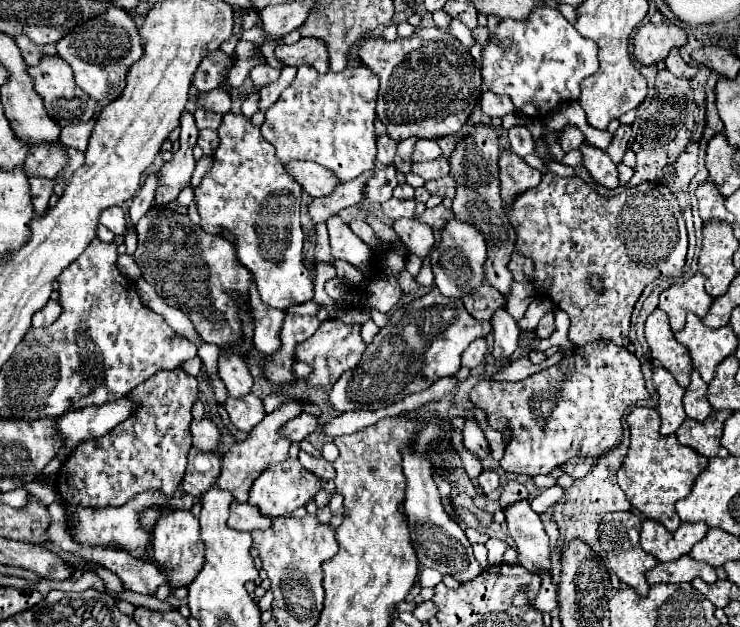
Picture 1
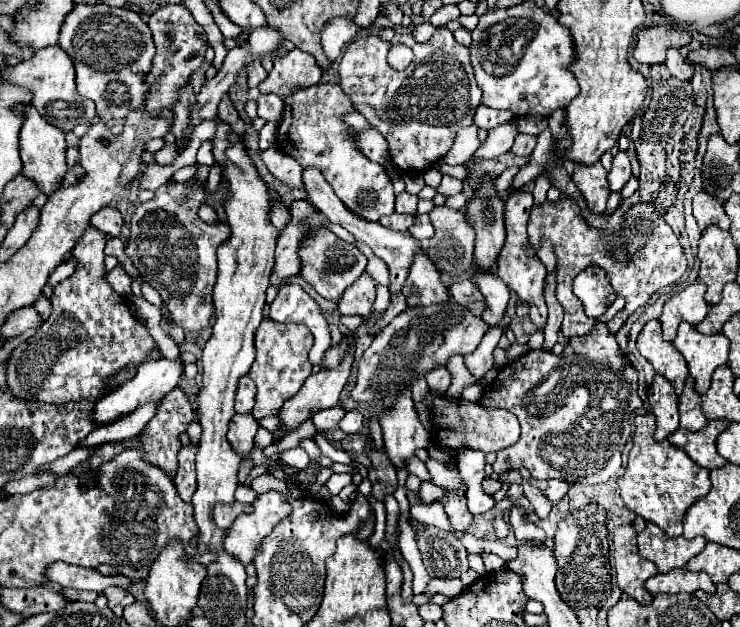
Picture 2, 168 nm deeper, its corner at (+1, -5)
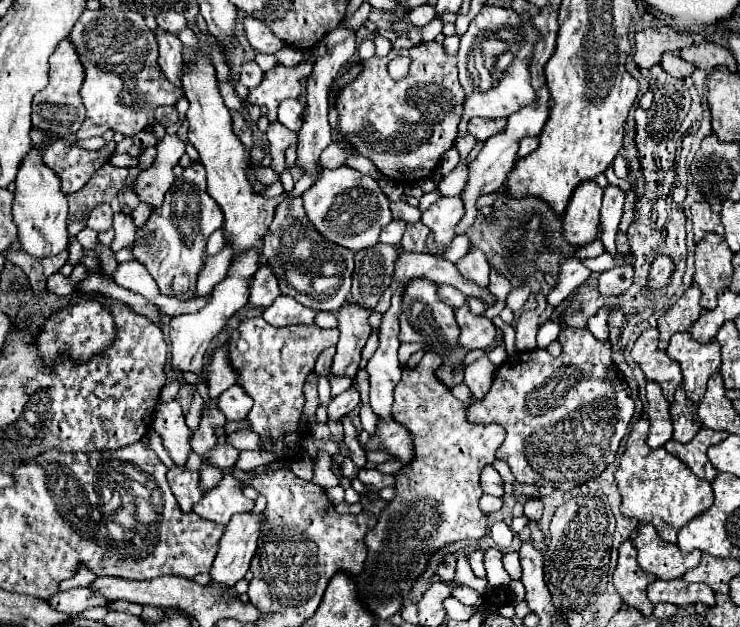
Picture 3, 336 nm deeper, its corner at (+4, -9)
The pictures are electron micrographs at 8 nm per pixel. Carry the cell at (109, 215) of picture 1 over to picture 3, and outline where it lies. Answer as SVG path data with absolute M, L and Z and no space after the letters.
M99 205L91 211L89 215L89 221L87 221L87 227L97 231L97 233L103 233L103 231L109 231L113 225L113 211L109 205Z

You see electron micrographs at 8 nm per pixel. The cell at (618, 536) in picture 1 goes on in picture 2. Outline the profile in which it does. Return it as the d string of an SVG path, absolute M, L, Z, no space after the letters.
M632 525L618 527L614 531L614 547L616 547L616 573L618 573L618 587L640 605L650 605L652 595L644 589L646 579L658 573L652 561L642 559L636 547L636 531Z

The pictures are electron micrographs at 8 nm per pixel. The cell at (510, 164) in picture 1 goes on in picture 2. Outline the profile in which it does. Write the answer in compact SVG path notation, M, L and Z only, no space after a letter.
M514 191L508 195L506 205L504 205L504 225L506 225L506 241L498 253L498 263L496 263L496 275L526 303L530 303L530 319L542 327L546 323L546 303L544 303L544 277L546 277L546 267L542 261L536 257L536 251L528 239L526 225L528 217L532 211L532 195L524 191Z

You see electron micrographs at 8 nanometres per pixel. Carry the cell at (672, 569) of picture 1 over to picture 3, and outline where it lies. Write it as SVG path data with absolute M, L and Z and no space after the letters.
M673 579L673 581L653 581L647 587L649 601L653 605L657 603L675 603L675 605L689 605L689 603L705 603L713 605L715 603L715 593L709 589L705 583L687 583L683 579Z

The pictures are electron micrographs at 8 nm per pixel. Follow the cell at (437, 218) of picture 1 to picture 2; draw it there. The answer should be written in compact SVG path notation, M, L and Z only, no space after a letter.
M416 215L414 217L414 225L410 229L410 235L420 239L420 241L426 241L432 237L432 223L428 221L428 215Z

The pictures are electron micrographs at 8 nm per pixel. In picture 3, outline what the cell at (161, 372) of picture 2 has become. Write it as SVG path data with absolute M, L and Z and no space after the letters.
M247 251L247 253L239 255L231 263L227 279L221 281L219 285L215 285L207 307L203 307L201 311L191 313L191 315L179 315L179 317L171 319L171 325L169 325L169 329L171 329L171 365L167 371L171 371L171 373L185 373L185 371L201 373L203 357L205 357L205 351L209 349L211 339L225 327L227 319L247 303L249 279L257 271L257 267L259 267L259 255L255 251Z

